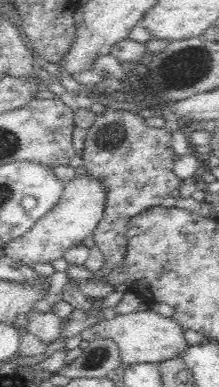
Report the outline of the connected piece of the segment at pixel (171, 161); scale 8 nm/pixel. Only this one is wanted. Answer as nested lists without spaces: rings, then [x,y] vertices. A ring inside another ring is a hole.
[[[108,108],[104,114],[97,116],[94,125],[89,127],[84,141],[84,147],[79,154],[82,157],[86,174],[102,182],[106,199],[104,199],[104,211],[102,219],[97,223],[95,232],[90,240],[104,256],[105,266],[99,271],[99,275],[107,276],[112,269],[120,267],[127,254],[127,225],[128,220],[144,209],[161,205],[161,203],[174,193],[182,185],[183,179],[174,174],[177,155],[171,146],[171,132],[166,128],[152,128],[145,123],[140,115],[134,115],[130,111],[114,110]]]

